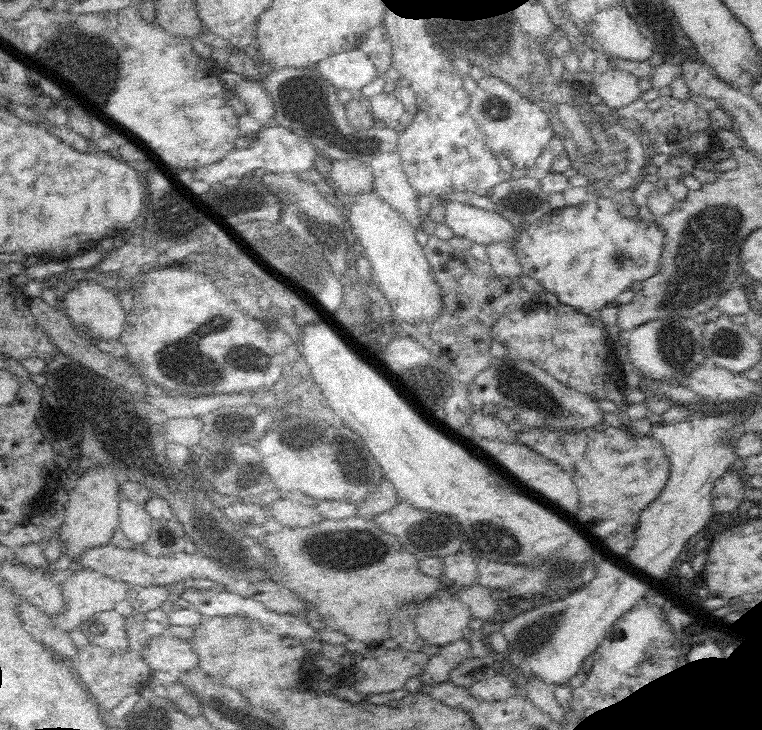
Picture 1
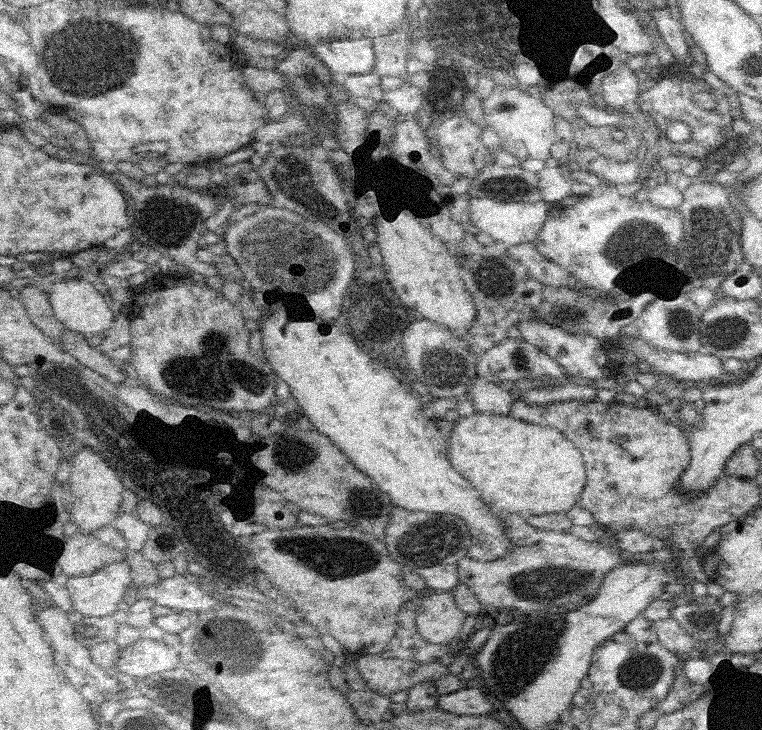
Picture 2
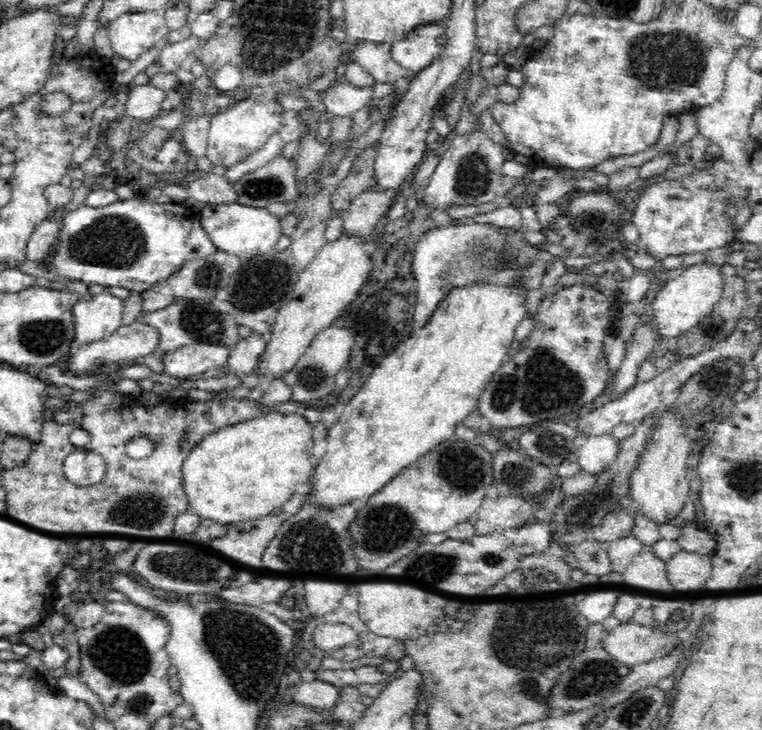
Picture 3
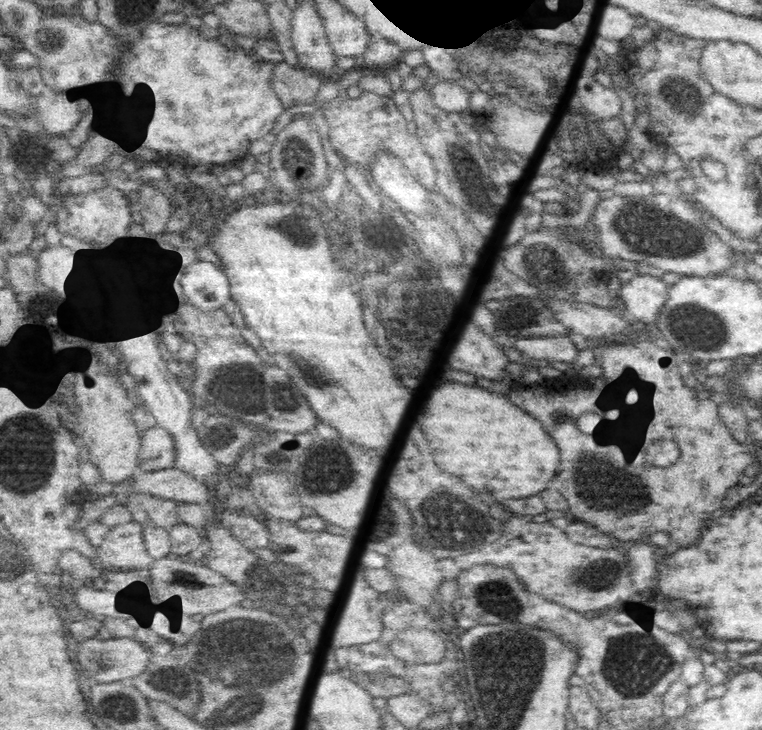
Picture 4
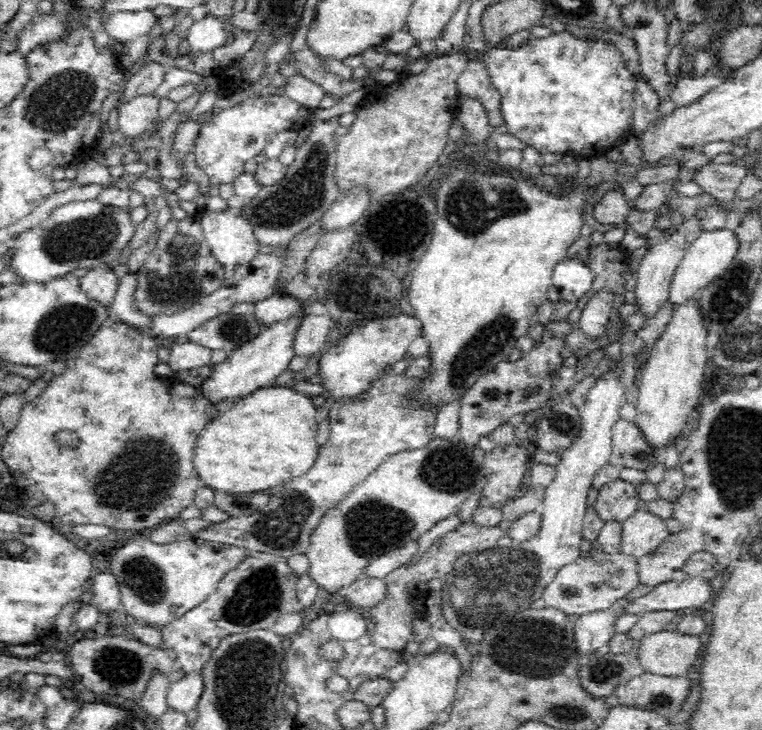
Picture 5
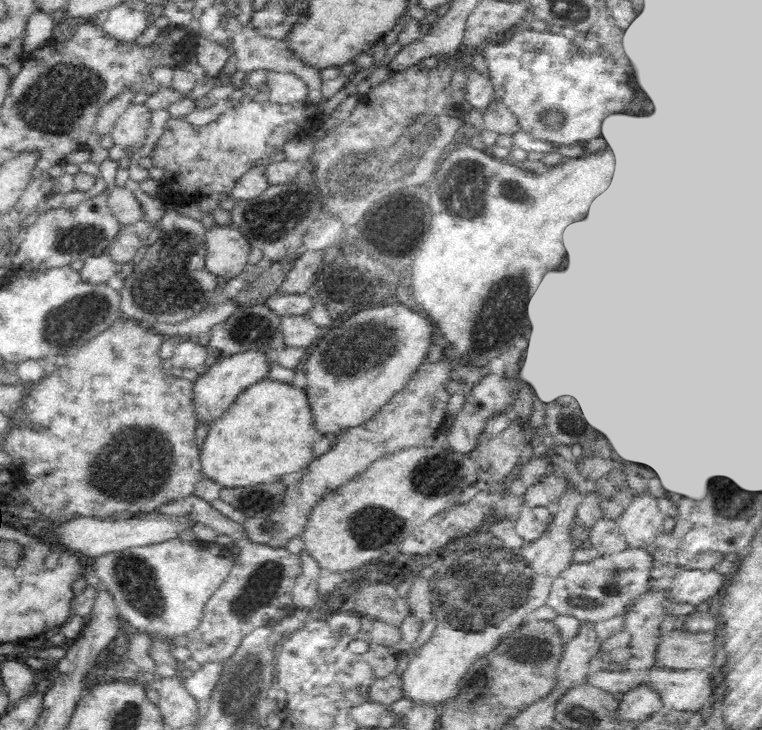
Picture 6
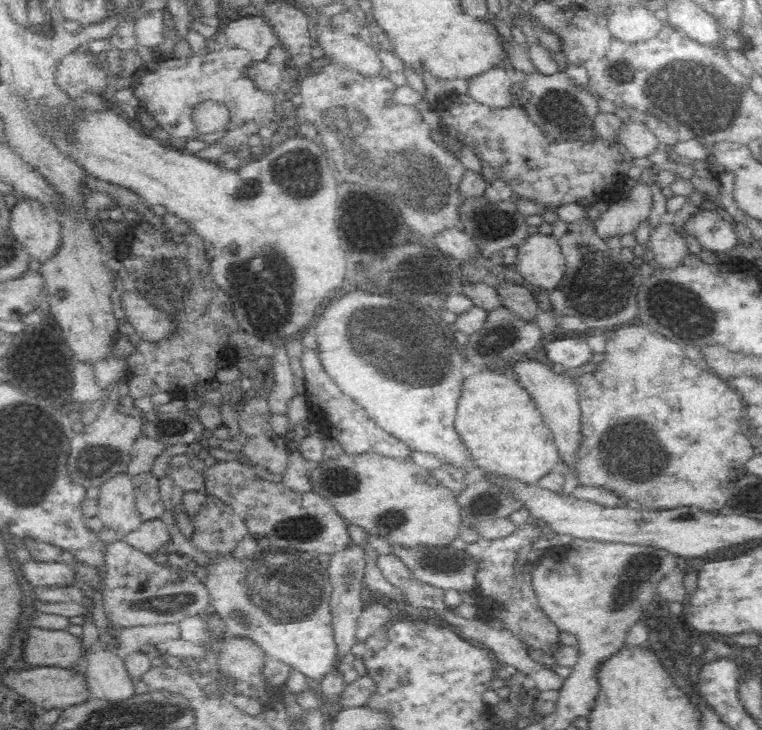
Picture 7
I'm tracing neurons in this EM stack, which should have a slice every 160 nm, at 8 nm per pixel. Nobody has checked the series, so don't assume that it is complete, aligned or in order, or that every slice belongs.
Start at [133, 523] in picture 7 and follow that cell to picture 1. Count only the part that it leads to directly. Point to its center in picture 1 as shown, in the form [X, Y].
[86, 592]

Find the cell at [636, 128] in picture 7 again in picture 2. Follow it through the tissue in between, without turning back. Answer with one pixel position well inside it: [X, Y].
[619, 88]

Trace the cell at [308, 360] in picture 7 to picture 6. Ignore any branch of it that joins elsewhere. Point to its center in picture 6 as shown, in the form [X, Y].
[411, 418]

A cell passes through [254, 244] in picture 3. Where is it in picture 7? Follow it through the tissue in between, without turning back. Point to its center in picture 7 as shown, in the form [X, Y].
[539, 258]

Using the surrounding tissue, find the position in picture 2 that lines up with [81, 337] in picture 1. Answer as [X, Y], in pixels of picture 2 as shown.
[77, 342]

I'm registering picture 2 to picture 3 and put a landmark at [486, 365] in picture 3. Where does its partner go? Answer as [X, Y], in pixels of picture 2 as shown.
[275, 359]

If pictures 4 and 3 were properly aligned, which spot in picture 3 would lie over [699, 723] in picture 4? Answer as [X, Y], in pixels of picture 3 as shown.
[58, 714]

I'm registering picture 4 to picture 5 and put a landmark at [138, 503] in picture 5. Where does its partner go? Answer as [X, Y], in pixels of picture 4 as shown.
[610, 498]

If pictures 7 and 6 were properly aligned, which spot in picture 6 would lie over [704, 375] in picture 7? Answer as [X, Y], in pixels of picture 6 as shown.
[57, 375]

